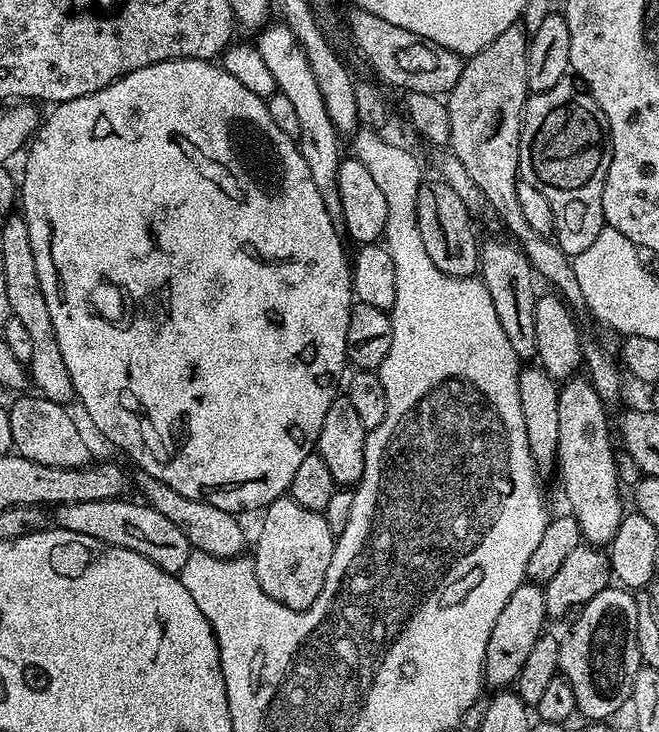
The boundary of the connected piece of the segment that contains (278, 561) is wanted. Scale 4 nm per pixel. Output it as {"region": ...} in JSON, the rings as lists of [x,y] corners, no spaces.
{"region":[[[285,494],[263,509],[262,516],[264,521],[256,536],[254,555],[258,586],[262,586],[276,604],[290,606],[290,610],[309,608],[322,590],[336,545],[324,513],[306,510],[306,506],[298,506],[291,495]]]}

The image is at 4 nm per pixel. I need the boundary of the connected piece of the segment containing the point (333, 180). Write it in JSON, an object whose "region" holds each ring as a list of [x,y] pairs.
{"region":[[[283,22],[269,23],[259,33],[255,45],[262,54],[266,67],[270,69],[270,74],[274,74],[277,89],[282,94],[286,94],[286,98],[290,98],[290,103],[294,105],[294,115],[298,117],[300,153],[302,158],[306,158],[310,178],[314,178],[314,186],[318,186],[318,192],[322,194],[322,202],[330,218],[337,226],[343,225],[342,198],[338,190],[338,166],[342,159],[340,140],[342,138],[334,122],[330,122],[330,114],[326,114],[326,102],[322,102],[322,90],[318,90],[314,70],[310,70],[310,62],[306,62],[306,54],[302,46]]]}

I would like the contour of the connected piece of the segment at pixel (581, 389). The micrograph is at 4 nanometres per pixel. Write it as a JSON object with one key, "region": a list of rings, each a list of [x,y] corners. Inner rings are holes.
{"region":[[[577,374],[560,384],[556,451],[560,480],[564,483],[564,496],[572,507],[570,514],[578,522],[580,535],[593,546],[611,544],[614,534],[618,534],[621,518],[626,515],[626,507],[620,501],[622,476],[616,473],[616,452],[612,449],[614,432],[608,429],[607,411],[587,375]]]}

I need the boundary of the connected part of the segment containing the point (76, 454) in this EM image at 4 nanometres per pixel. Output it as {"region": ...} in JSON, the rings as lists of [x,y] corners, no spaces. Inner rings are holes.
{"region":[[[39,394],[17,395],[16,401],[8,408],[10,418],[10,438],[15,455],[30,462],[42,462],[42,466],[62,466],[63,468],[83,468],[89,463],[88,448],[84,436],[76,425],[76,420],[65,405],[50,402]]]}

